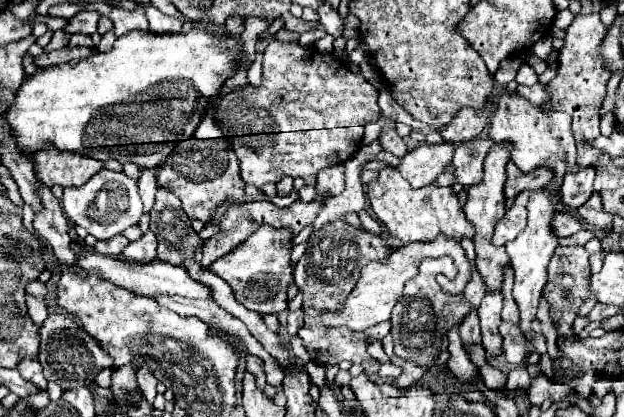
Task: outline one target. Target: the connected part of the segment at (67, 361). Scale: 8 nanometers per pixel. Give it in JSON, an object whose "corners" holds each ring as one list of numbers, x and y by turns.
{"corners":[[48,315,46,321,42,323,42,341,40,341,40,355,38,361,44,367,44,377,48,381,58,383,64,391,66,389,76,389,76,387,90,387,96,379,96,375,112,367,110,355,100,349,96,341,88,337,88,333,72,319,66,315]]}

